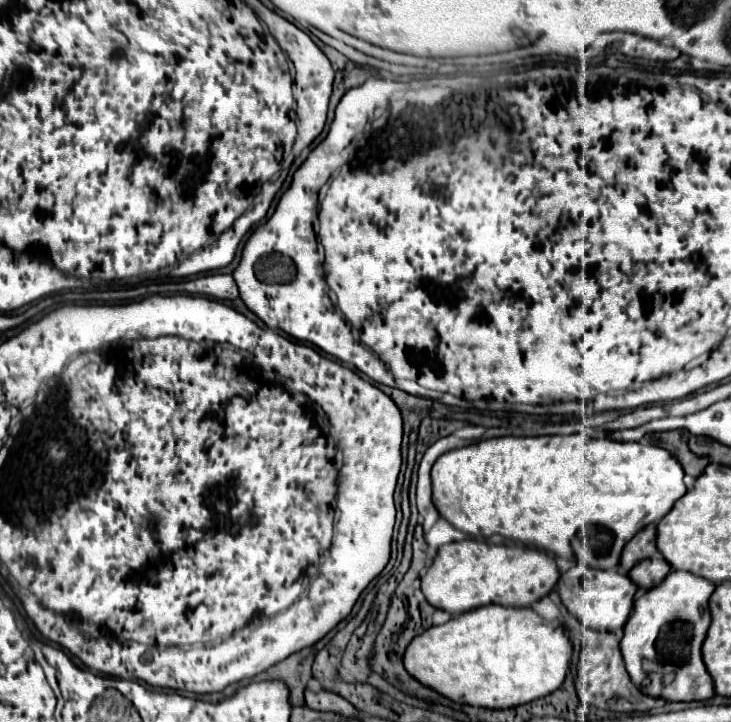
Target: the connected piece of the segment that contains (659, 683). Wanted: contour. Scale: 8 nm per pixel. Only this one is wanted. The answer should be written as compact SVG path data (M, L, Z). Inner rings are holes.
M672 569L660 585L634 601L620 649L630 679L640 691L668 701L704 701L714 695L714 681L702 661L702 643L712 623L708 599L714 587L704 577Z

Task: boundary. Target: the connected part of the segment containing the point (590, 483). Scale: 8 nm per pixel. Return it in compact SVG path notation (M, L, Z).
M574 433L574 435L546 435L546 437L494 437L494 439L484 439L478 443L470 443L466 447L448 451L438 457L438 461L432 467L432 503L438 509L438 513L456 529L472 535L472 537L490 537L494 533L522 541L526 545L536 545L542 547L558 557L570 557L576 559L582 565L590 565L596 569L616 569L620 563L620 555L624 545L648 523L662 519L672 505L686 493L684 485L684 471L682 465L672 457L666 449L656 447L656 445L642 445L642 443L620 443L612 439L590 439L586 435Z

